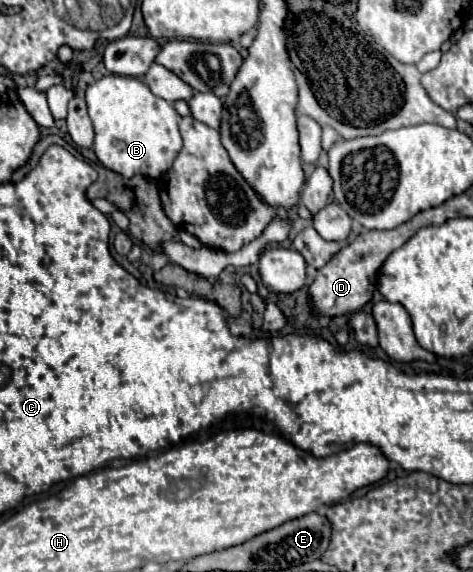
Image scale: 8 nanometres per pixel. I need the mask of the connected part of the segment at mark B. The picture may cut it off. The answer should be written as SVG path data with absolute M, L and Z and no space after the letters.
M106 75L86 89L88 115L94 123L94 151L100 163L130 179L134 175L158 177L170 169L170 163L182 149L178 131L180 115L162 97L156 97L146 83L136 77Z

